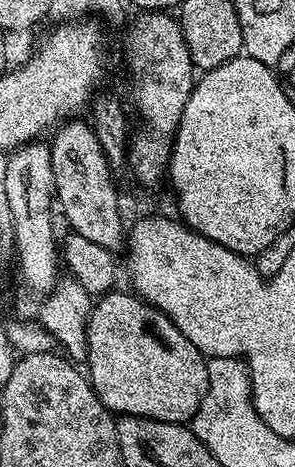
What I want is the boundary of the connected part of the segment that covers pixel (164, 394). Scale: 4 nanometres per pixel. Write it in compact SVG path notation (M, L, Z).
M131 290L116 291L101 295L88 318L86 375L92 389L113 414L187 425L206 394L208 360L162 310Z

